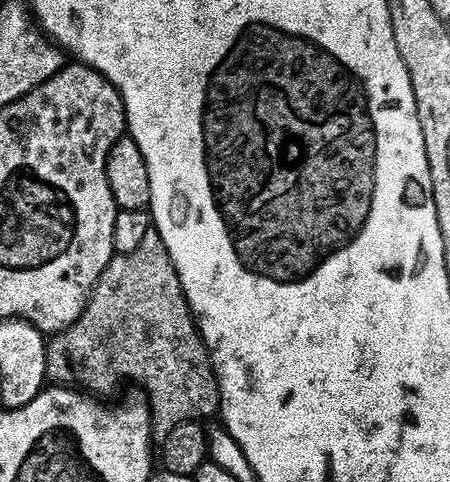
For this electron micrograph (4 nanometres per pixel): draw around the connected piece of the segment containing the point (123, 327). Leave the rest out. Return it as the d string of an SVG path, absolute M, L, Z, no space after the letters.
M155 229L146 233L142 245L134 253L113 255L110 265L92 290L86 309L78 321L65 331L49 338L48 379L56 385L66 385L83 379L83 388L104 393L112 391L123 379L134 379L148 390L152 402L150 427L157 436L165 437L180 422L199 420L204 414L212 415L222 407L218 372L212 367L210 348L204 344L204 336L196 326L196 316L186 301L178 269L170 261L166 241Z

